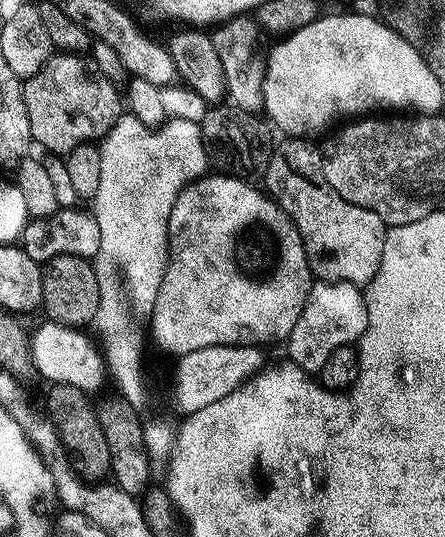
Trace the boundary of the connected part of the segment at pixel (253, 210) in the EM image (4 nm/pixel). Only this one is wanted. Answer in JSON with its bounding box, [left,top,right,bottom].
[148,174,312,358]

